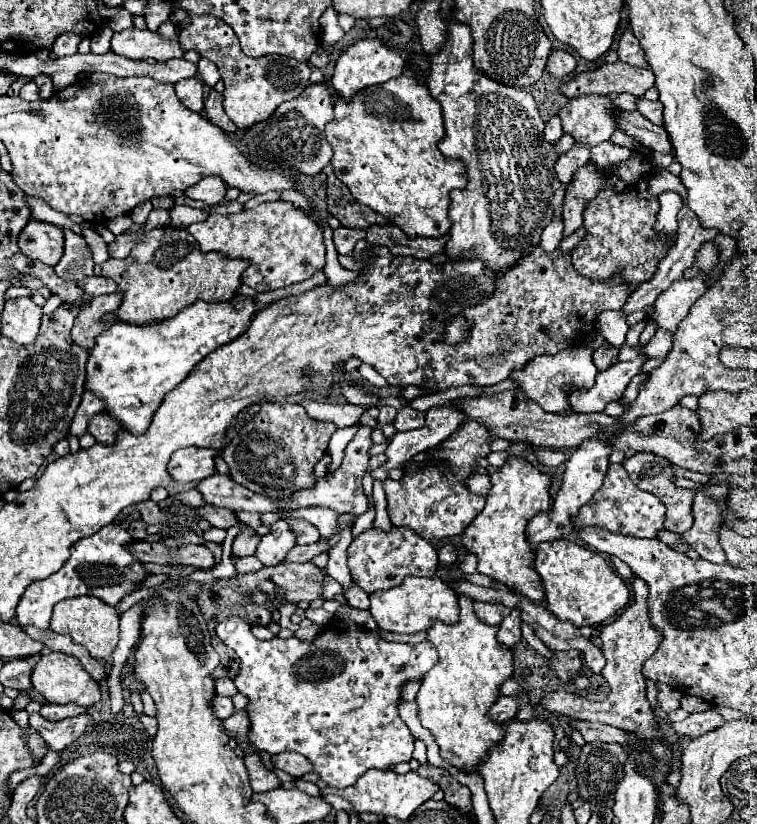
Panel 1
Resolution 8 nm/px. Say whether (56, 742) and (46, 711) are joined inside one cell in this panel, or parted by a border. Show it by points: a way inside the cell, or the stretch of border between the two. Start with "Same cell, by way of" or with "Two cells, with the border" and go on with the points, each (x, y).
Two cells, with the border (39, 713), (44, 719), (56, 722), (67, 719), (68, 717), (75, 717), (81, 715), (82, 713), (85, 713), (88, 709)

